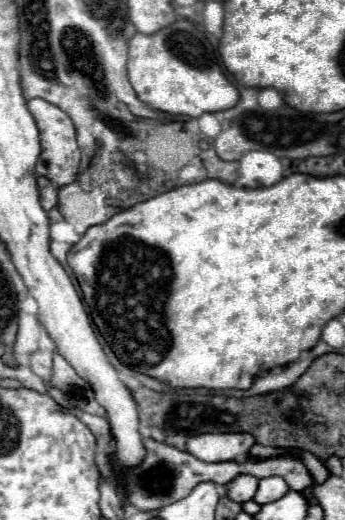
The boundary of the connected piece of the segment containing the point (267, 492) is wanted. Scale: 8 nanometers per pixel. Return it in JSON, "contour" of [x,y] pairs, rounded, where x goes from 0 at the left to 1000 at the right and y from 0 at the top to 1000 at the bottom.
{"contour":[[[780,915],[780,919],[762,919],[751,923],[751,942],[739,950],[739,965],[745,969],[774,969],[774,965],[797,965],[809,962],[826,946],[838,942],[832,927],[814,919],[814,915]]]}

